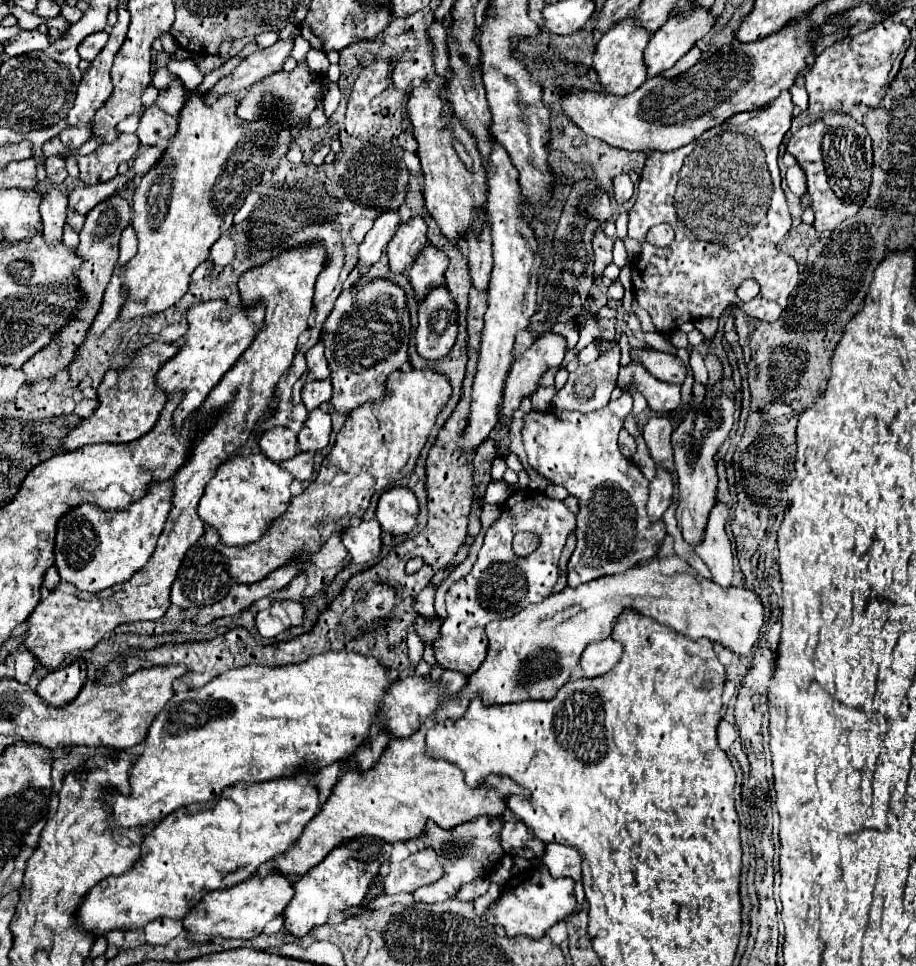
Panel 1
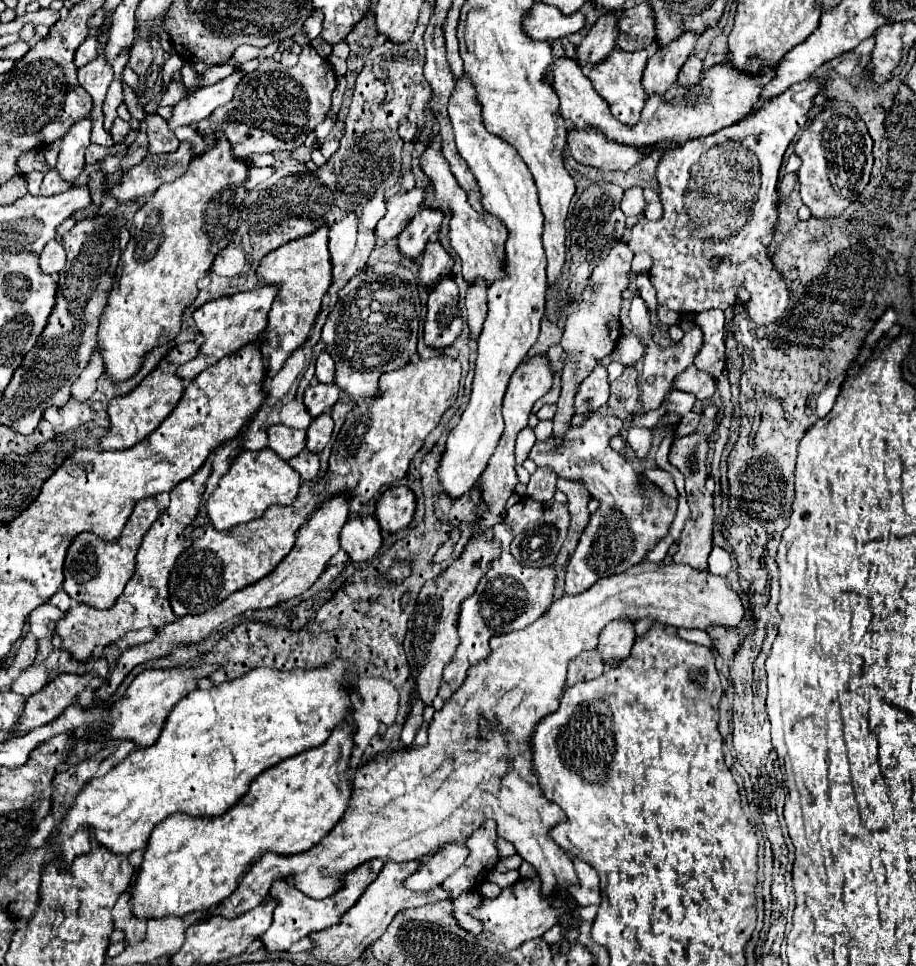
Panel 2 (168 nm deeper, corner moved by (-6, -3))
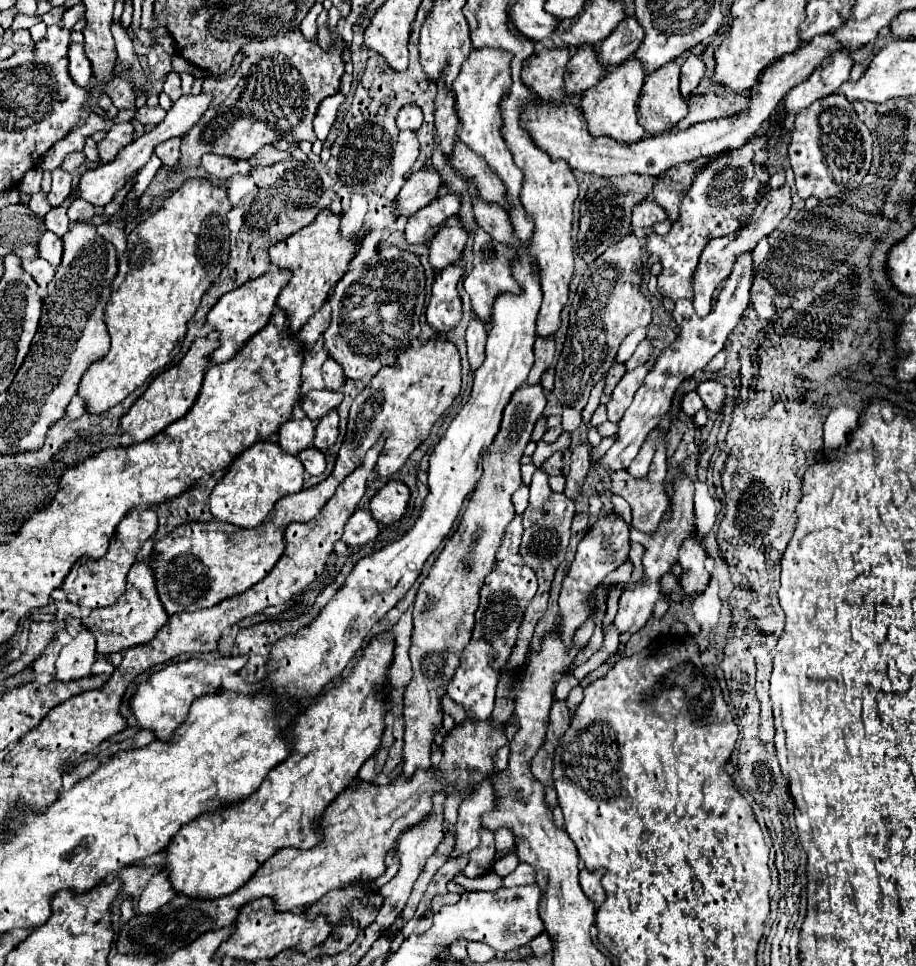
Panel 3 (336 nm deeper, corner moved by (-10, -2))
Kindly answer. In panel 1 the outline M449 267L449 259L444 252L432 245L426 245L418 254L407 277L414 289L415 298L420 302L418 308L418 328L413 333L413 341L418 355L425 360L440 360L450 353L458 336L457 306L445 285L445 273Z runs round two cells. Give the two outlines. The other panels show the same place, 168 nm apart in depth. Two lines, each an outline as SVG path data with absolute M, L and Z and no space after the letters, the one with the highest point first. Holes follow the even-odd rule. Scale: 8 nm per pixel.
M429 244L422 249L406 273L419 302L424 301L432 289L445 285L444 272L448 267L449 259L444 252Z
M446 285L432 289L419 305L418 328L413 333L416 350L425 360L440 360L457 340L457 306Z

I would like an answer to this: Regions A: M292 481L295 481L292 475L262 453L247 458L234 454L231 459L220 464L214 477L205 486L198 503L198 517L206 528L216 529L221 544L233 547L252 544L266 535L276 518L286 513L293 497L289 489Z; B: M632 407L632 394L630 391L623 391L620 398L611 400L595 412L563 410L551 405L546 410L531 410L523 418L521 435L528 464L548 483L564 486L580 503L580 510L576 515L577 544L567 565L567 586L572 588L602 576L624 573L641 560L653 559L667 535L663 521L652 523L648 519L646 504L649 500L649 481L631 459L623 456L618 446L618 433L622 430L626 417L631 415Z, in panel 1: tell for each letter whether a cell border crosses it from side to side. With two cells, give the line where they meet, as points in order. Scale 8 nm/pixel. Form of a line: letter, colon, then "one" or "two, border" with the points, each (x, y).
A: one
B: one

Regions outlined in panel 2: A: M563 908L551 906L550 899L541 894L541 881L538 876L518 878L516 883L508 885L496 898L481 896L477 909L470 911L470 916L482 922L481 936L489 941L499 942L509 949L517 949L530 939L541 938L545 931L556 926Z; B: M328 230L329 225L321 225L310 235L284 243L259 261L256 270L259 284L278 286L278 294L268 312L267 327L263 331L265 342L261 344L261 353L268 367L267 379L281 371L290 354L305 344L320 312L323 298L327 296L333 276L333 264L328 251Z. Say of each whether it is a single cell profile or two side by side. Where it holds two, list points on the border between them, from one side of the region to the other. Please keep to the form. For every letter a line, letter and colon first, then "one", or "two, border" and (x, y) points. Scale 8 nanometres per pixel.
A: one
B: one

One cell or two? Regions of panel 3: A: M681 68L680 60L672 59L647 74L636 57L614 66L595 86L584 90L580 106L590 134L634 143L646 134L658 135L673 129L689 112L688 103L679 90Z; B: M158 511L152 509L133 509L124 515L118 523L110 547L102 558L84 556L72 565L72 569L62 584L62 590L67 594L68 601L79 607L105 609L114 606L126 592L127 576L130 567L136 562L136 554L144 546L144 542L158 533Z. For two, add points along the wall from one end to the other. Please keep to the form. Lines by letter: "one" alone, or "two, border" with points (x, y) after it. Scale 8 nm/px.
A: two, border (647, 74), (644, 77), (637, 101), (637, 119), (646, 133)
B: one

